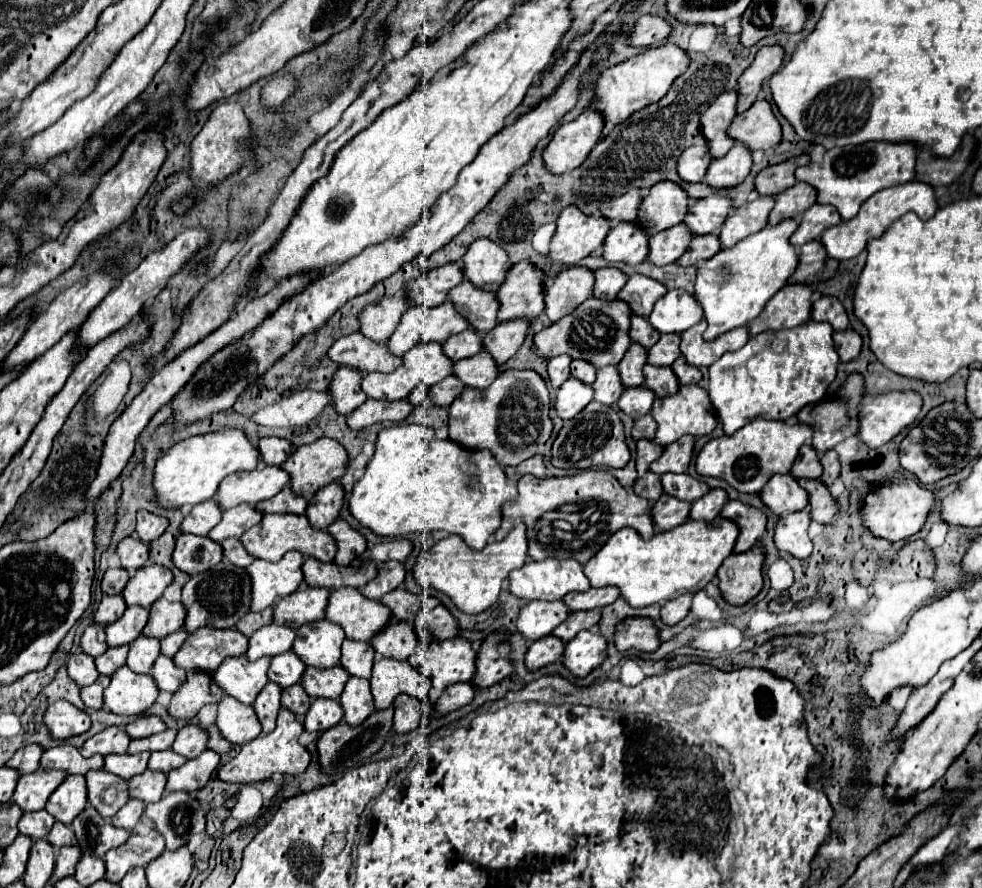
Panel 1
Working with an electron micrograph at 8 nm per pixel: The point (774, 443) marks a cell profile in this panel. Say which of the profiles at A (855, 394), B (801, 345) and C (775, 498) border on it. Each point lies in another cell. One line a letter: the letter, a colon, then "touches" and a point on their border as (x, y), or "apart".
A: touches (806, 424)
B: touches (757, 418)
C: touches (771, 476)

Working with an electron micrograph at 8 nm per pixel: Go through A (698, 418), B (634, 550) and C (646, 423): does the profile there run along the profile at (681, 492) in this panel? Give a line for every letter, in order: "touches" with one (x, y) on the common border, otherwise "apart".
A: apart
B: apart
C: apart

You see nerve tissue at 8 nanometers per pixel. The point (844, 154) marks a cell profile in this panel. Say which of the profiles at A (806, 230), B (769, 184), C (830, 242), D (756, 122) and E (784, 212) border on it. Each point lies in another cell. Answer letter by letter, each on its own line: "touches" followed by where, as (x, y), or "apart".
A: touches (835, 208)
B: touches (797, 168)
C: touches (875, 193)
D: apart
E: touches (810, 186)

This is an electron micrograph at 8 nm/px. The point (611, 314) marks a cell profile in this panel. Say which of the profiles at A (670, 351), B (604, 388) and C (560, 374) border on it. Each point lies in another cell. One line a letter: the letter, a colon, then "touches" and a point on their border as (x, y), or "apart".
A: touches (655, 342)
B: touches (606, 365)
C: touches (562, 354)

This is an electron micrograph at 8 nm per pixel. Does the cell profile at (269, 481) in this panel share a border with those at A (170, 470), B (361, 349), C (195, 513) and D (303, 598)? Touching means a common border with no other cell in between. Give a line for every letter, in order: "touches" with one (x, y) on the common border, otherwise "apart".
A: touches (233, 473)
B: apart
C: touches (218, 504)
D: apart

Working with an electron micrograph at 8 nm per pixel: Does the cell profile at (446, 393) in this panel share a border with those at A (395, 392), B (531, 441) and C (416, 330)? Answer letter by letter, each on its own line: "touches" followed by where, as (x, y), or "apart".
A: touches (440, 381)
B: touches (457, 396)
C: apart

